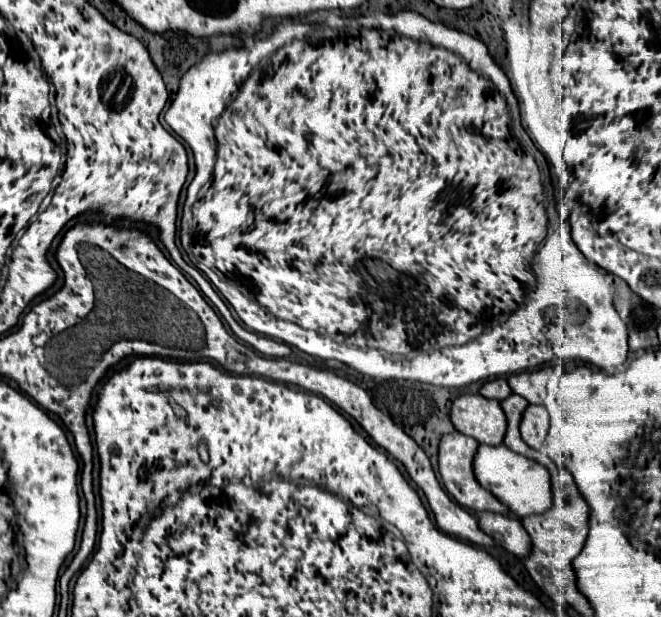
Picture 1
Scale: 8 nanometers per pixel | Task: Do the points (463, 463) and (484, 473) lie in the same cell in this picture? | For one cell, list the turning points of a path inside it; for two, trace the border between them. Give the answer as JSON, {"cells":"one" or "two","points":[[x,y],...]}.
{"cells":"two","points":[[480,444],[473,456],[475,480],[485,490],[492,492],[493,496],[501,504],[504,504],[510,513]]}

